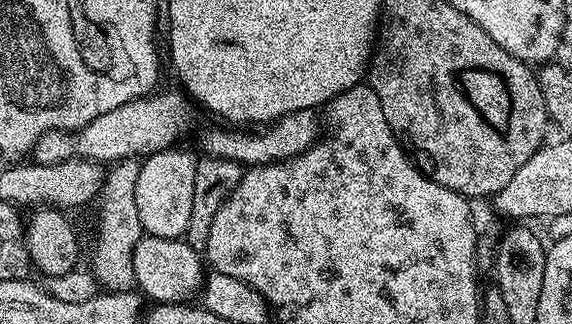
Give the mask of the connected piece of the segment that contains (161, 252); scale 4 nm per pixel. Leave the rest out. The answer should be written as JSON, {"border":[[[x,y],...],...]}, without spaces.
{"border":[[[145,234],[134,245],[132,250],[134,261],[135,286],[141,296],[147,297],[153,304],[188,303],[201,294],[206,278],[206,267],[202,255],[195,247],[191,247],[183,238],[167,239]]]}

